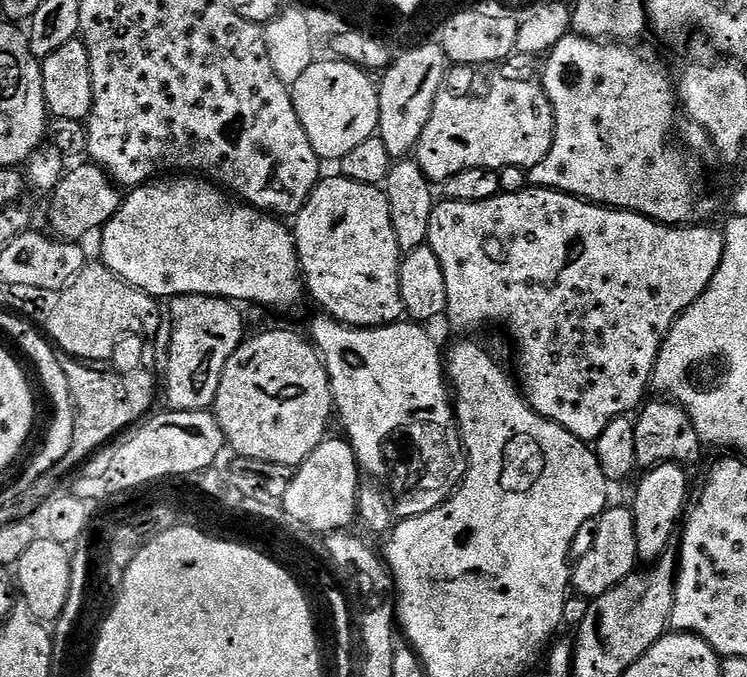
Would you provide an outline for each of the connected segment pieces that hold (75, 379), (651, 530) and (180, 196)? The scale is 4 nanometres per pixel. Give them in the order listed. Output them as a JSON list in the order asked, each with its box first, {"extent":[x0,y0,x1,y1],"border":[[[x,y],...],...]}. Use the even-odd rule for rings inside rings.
[{"extent":[46,355,141,494],"border":[[[61,355],[60,361],[62,370],[66,370],[66,382],[70,382],[70,394],[76,407],[76,417],[74,418],[74,442],[70,444],[70,450],[66,450],[66,458],[62,458],[62,462],[55,464],[46,477],[46,485],[48,484],[52,494],[59,493],[60,483],[64,479],[67,481],[95,452],[111,445],[121,434],[127,433],[133,426],[141,423],[134,410],[136,406],[132,406],[128,400],[126,404],[122,402],[124,372],[115,370],[99,372],[96,369],[99,367],[88,362],[81,362],[74,356]]]},{"extent":[630,464,690,566],"border":[[[657,464],[656,467],[649,468],[643,473],[644,477],[641,478],[640,485],[636,488],[636,497],[630,501],[630,507],[634,514],[634,532],[638,534],[636,558],[641,565],[651,566],[656,561],[661,560],[670,551],[677,539],[678,529],[685,519],[686,509],[690,504],[690,496],[688,500],[688,476],[684,472],[687,471],[685,465],[682,464]]]},{"extent":[99,174,306,312],"border":[[[188,174],[156,178],[133,187],[121,203],[118,214],[104,225],[99,233],[99,259],[110,271],[118,274],[118,278],[157,298],[219,296],[233,302],[249,300],[276,312],[292,312],[306,300],[306,285],[300,254],[296,251],[296,237],[289,225],[287,228],[284,224],[287,223],[259,208],[237,202],[227,191],[207,179],[193,178]]]}]

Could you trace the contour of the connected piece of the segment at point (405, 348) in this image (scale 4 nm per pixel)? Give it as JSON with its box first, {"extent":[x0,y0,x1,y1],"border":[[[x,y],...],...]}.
{"extent":[310,314,454,478],"border":[[[320,314],[312,324],[310,339],[324,357],[338,422],[340,420],[344,426],[343,435],[352,445],[357,464],[369,477],[376,478],[380,440],[384,440],[392,428],[400,428],[400,424],[416,424],[416,420],[436,420],[436,424],[444,424],[444,420],[448,420],[448,411],[454,407],[442,348],[440,352],[435,338],[424,328],[427,327],[416,322],[397,322],[381,328],[350,328],[327,314]]]}

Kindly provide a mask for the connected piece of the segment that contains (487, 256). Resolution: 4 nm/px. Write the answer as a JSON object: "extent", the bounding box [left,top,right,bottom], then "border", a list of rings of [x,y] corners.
{"extent":[427,186,724,442],"border":[[[528,186],[516,193],[505,192],[486,202],[458,202],[441,199],[430,214],[427,247],[438,254],[442,262],[442,274],[446,274],[446,320],[449,320],[460,334],[476,334],[487,324],[501,324],[508,328],[516,343],[516,368],[522,395],[530,407],[542,418],[562,425],[579,440],[594,442],[614,422],[614,418],[635,413],[645,403],[650,392],[652,371],[664,339],[674,322],[710,286],[714,274],[724,254],[724,232],[716,228],[696,228],[700,226],[673,226],[660,224],[637,212],[623,212],[620,208],[606,208],[602,204],[590,204],[579,196],[568,196],[552,188]]]}

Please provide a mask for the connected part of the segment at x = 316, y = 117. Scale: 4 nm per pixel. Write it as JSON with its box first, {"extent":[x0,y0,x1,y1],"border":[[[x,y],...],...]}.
{"extent":[290,59,379,162],"border":[[[317,59],[290,88],[292,105],[306,130],[306,138],[310,138],[310,146],[324,162],[340,161],[354,146],[377,135],[379,126],[379,94],[374,80],[372,84],[368,77],[371,75],[357,64],[331,59]]]}

